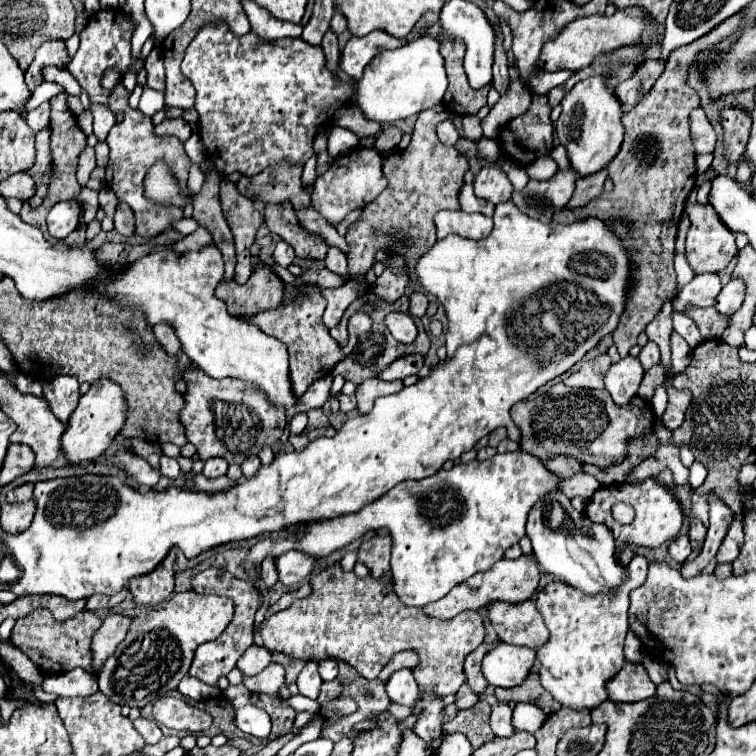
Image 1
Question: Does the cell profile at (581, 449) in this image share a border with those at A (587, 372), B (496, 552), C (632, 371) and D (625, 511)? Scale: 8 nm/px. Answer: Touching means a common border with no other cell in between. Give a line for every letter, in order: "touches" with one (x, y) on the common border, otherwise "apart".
A: touches (580, 387)
B: touches (533, 454)
C: touches (614, 401)
D: apart

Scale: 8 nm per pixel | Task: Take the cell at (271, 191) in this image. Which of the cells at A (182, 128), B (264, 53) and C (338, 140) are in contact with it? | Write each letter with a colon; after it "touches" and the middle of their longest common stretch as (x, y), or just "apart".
A: apart
B: touches (271, 166)
C: apart

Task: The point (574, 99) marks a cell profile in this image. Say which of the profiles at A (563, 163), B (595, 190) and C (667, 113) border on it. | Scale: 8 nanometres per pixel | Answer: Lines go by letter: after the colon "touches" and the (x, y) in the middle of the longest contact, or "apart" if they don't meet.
A: touches (567, 155)
B: touches (592, 173)
C: touches (622, 141)

